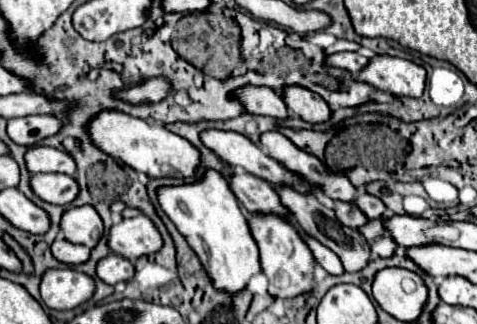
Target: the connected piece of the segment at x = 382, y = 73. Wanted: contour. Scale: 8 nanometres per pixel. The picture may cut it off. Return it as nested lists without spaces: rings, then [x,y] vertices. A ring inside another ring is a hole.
[[[374,56],[370,64],[358,74],[358,80],[390,92],[394,96],[420,98],[426,84],[426,70],[410,60],[392,56]]]

